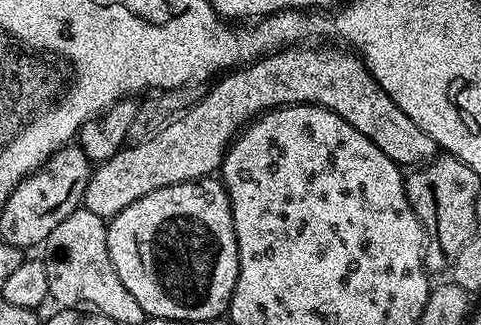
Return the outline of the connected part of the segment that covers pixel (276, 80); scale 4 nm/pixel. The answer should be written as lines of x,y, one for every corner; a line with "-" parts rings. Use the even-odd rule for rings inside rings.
338,45
287,47
231,70
218,81
194,106
171,119
143,143
127,145
112,158
97,164
90,172
86,191
106,191
106,187
108,191
132,191
135,203
148,193
156,193
156,189
213,176
221,168
226,150
247,124
275,107
291,107
297,103
311,103
313,107
334,111
403,169
425,165
440,151
438,143
380,89
362,60
353,51

